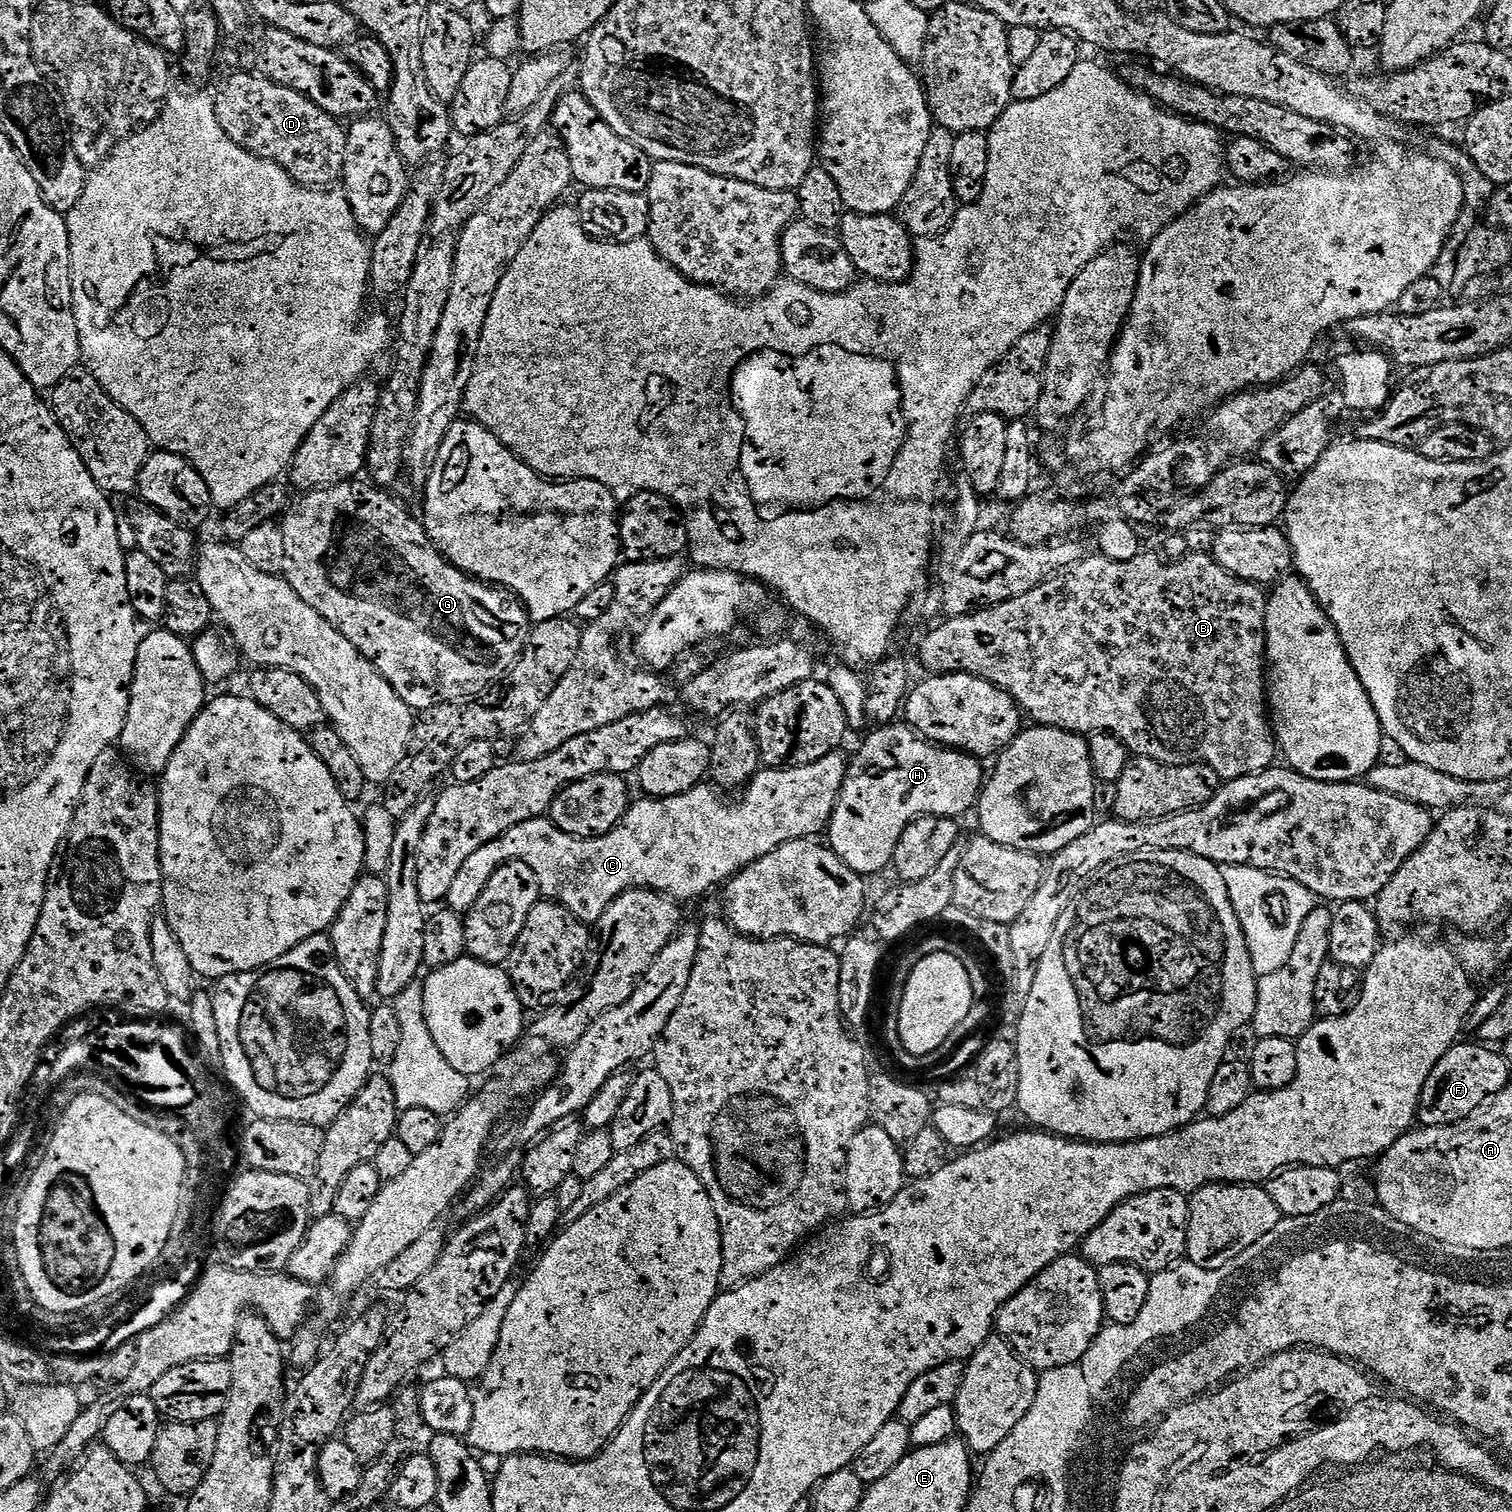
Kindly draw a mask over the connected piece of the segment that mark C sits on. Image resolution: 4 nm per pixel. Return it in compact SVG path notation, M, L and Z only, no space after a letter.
M837 750L826 754L826 758L818 758L818 762L797 768L765 767L744 785L737 800L723 800L720 797L723 795L712 786L692 788L686 794L677 796L640 798L637 804L635 801L629 807L617 828L604 836L595 836L589 840L579 840L577 836L558 830L548 818L527 820L503 832L494 842L486 842L482 850L474 850L474 854L470 854L466 862L462 862L462 870L458 870L458 874L454 874L454 882L450 882L447 907L453 912L467 914L482 894L486 882L490 882L496 869L505 860L526 862L526 866L530 866L530 870L534 870L538 878L541 893L549 901L570 910L570 914L589 926L599 922L605 910L630 888L649 888L652 892L671 896L677 902L692 900L711 888L719 889L737 872L741 872L755 860L761 860L776 848L781 848L786 842L819 837L819 832L821 835L827 829L848 773L850 760L842 753L843 751Z

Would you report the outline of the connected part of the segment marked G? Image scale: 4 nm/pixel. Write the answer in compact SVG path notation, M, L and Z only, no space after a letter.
M355 478L338 485L309 491L300 496L301 500L297 504L295 501L284 512L280 524L282 539L286 545L286 566L283 579L288 581L288 585L298 594L298 598L306 602L306 606L314 606L314 610L318 610L318 614L322 614L322 618L326 618L330 626L334 626L350 642L354 642L354 646L375 666L378 674L382 674L382 678L386 678L386 682L394 686L398 698L402 698L402 702L406 702L406 706L410 706L417 713L439 704L459 704L479 697L497 682L503 680L522 654L530 631L528 612L508 589L497 588L491 584L485 584L482 580L475 580L450 564L439 550L432 547L428 533L424 531L424 525L417 517L415 520L394 497L387 496L389 494L387 491L371 483L359 484L360 482Z

